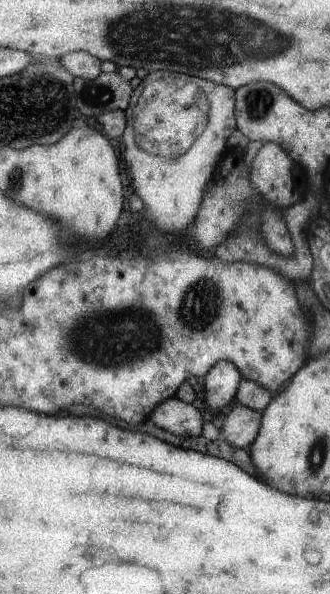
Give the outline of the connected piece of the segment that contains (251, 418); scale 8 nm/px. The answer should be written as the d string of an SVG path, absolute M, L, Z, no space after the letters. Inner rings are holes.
M238 403L223 419L222 437L234 448L246 448L257 435L261 414Z

